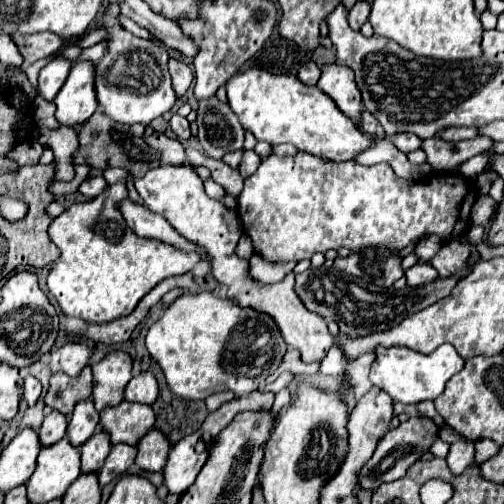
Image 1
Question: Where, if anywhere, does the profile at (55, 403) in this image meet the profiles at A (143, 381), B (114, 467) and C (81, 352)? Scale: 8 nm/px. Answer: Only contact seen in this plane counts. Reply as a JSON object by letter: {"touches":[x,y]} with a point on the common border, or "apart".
{"A":"apart","B":"apart","C":{"touches":[72,376]}}

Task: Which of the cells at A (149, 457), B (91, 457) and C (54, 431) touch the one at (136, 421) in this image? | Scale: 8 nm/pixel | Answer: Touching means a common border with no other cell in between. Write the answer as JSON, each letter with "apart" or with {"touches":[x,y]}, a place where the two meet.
{"A":{"touches":[143,435]},"B":{"touches":[107,434]},"C":"apart"}

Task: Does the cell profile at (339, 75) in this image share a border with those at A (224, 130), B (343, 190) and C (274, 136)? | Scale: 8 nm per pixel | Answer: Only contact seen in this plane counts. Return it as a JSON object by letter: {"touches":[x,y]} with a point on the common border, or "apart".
{"A":"apart","B":"apart","C":{"touches":[338,108]}}

